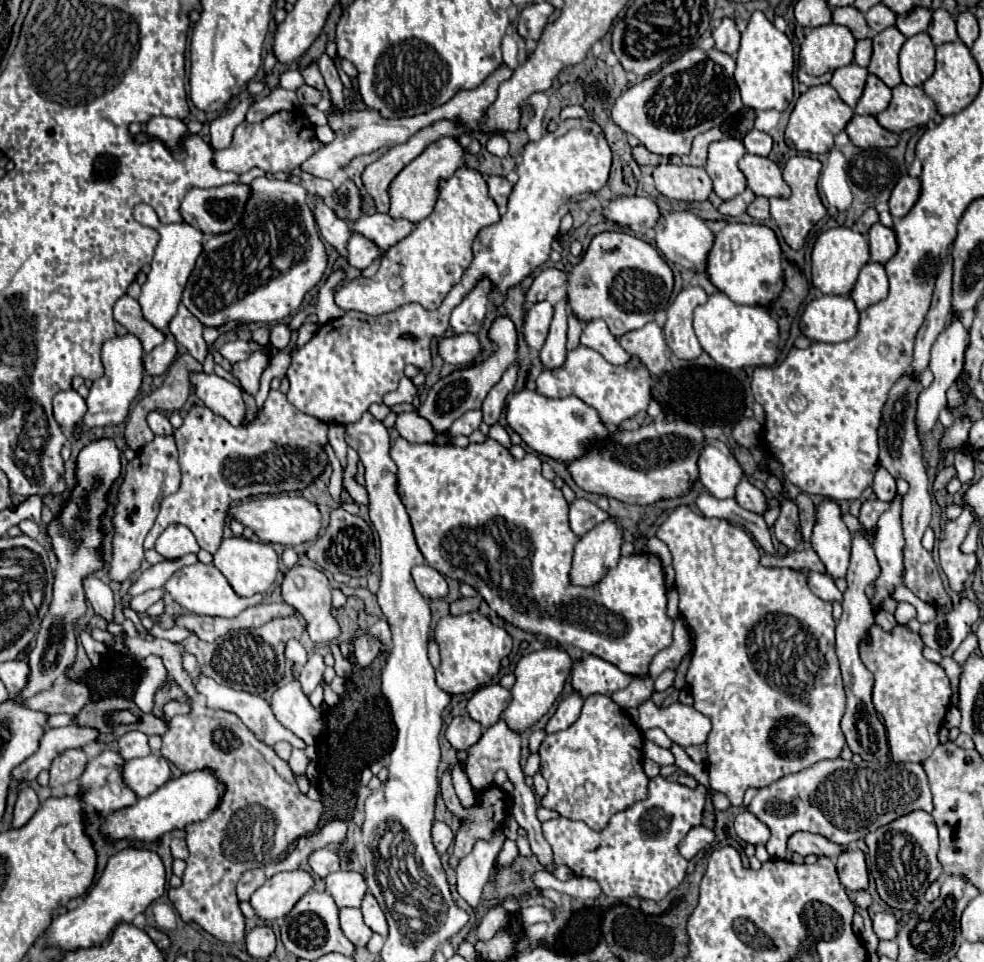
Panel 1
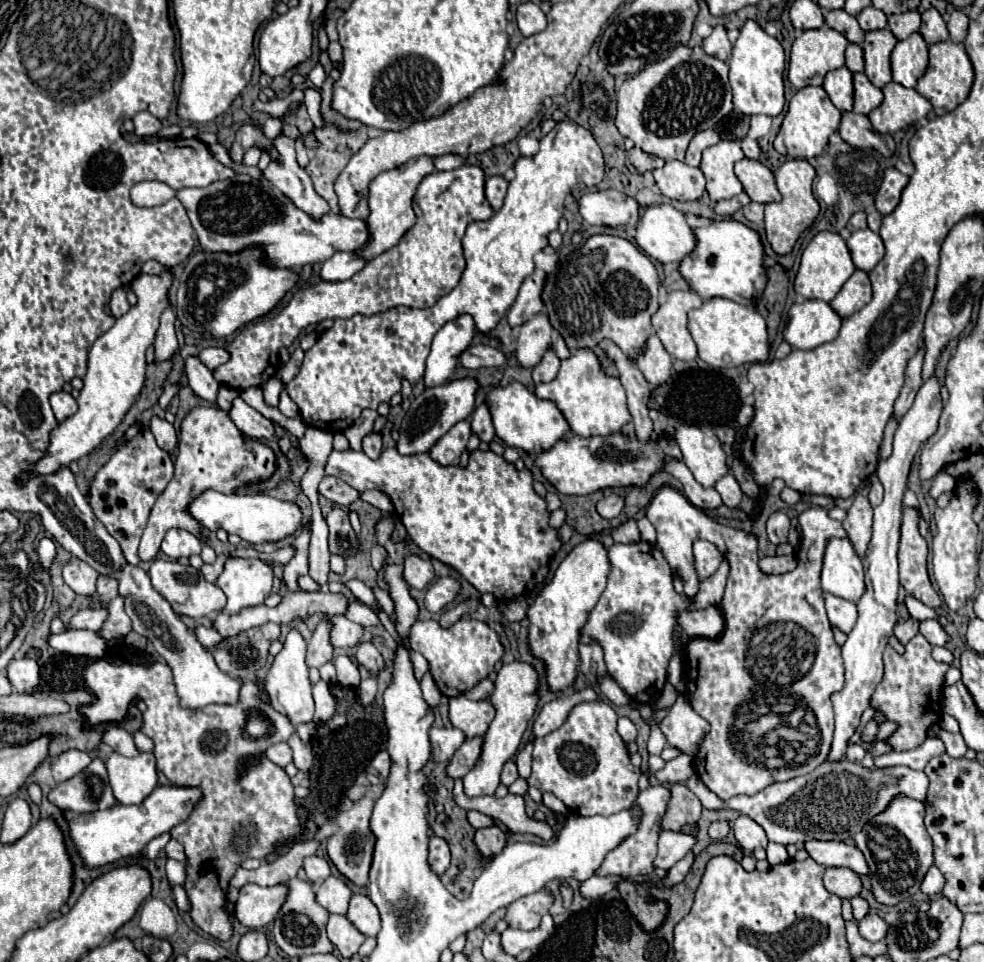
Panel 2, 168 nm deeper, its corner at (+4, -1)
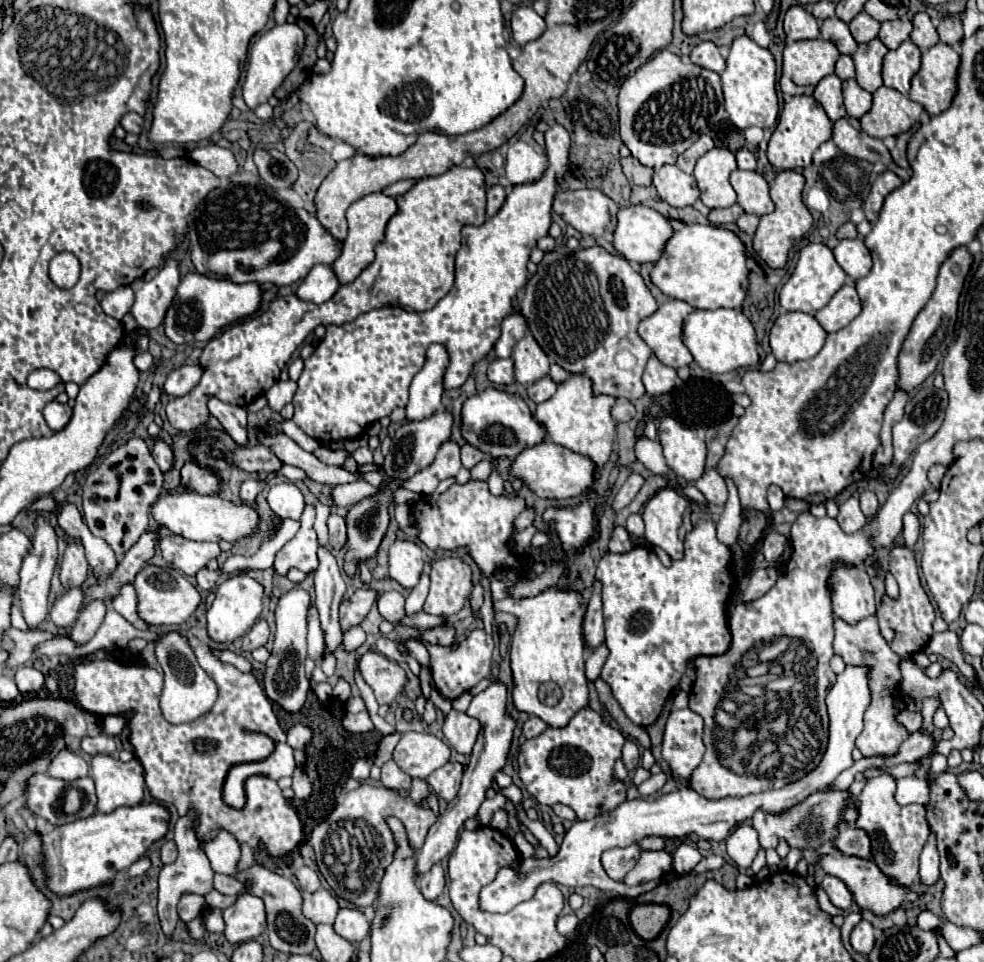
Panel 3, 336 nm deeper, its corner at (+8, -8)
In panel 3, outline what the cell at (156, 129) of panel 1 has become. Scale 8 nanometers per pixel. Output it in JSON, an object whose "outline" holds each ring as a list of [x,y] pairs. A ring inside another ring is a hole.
{"outline":[[[128,112],[128,114],[122,116],[120,126],[122,126],[126,132],[140,134],[140,128],[142,128],[142,116],[140,116],[140,114],[134,114],[134,112]]]}

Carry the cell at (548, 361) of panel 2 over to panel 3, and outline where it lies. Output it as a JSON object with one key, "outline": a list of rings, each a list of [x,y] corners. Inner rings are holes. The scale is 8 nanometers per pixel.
{"outline":[[[546,376],[546,378],[542,378],[542,380],[538,380],[538,382],[534,382],[534,384],[528,386],[528,396],[536,404],[552,398],[554,392],[556,392],[556,384],[552,382],[550,376]]]}

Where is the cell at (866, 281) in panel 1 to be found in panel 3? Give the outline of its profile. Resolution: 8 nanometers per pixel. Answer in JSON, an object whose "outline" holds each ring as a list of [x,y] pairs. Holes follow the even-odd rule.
{"outline":[[[848,282],[836,292],[836,296],[822,310],[814,314],[814,318],[826,332],[838,332],[840,328],[848,326],[860,314],[860,310],[862,306],[856,288],[852,286],[852,282]]]}

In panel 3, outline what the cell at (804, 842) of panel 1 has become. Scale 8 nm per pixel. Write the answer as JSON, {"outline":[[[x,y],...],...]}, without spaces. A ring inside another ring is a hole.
{"outline":[[[832,854],[832,856],[816,856],[816,862],[826,874],[840,878],[848,886],[854,902],[862,910],[870,910],[876,916],[886,916],[892,910],[902,908],[904,904],[914,904],[916,900],[920,900],[920,892],[914,892],[912,888],[900,888],[900,884],[892,884],[892,880],[888,880],[888,876],[884,876],[884,872],[880,872],[880,868],[876,868],[876,864],[870,860]]]}

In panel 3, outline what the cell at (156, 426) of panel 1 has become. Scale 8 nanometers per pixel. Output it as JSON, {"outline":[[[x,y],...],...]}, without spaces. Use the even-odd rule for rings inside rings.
{"outline":[[[156,440],[154,446],[152,446],[152,456],[154,456],[154,460],[156,460],[156,464],[160,466],[162,472],[168,472],[172,468],[172,450],[166,442]]]}

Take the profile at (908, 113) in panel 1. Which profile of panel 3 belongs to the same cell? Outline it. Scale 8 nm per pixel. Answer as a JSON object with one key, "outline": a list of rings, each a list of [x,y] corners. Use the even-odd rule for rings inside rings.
{"outline":[[[880,86],[872,96],[872,108],[860,118],[860,124],[862,130],[874,138],[900,136],[908,132],[918,122],[924,110],[906,94],[900,94],[898,90],[886,86]]]}

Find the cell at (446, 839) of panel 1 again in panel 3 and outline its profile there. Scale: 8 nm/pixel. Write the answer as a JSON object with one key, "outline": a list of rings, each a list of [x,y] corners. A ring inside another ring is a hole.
{"outline":[[[438,864],[430,872],[422,874],[418,880],[418,888],[426,900],[436,900],[442,894],[444,884],[446,884],[446,876],[444,876],[442,866]]]}

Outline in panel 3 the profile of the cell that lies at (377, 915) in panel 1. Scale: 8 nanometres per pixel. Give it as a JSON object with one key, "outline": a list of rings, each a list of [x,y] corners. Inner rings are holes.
{"outline":[[[356,908],[340,910],[334,922],[334,930],[348,942],[362,942],[370,936],[370,922],[366,916]]]}

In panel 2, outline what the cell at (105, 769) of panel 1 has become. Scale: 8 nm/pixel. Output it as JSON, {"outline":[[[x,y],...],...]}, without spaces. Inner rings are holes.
{"outline":[[[98,757],[82,771],[80,775],[56,785],[48,799],[64,811],[78,811],[78,813],[92,813],[100,809],[110,809],[116,805],[116,797],[112,787],[108,785],[106,763]]]}

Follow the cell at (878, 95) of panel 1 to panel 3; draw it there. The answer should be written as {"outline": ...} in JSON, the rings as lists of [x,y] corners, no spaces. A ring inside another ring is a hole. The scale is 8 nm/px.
{"outline":[[[846,80],[842,94],[844,94],[846,114],[852,118],[862,118],[872,106],[872,94],[862,90],[856,80]]]}

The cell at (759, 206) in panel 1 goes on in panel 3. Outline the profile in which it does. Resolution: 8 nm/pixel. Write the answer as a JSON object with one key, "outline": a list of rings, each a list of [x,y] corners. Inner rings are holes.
{"outline":[[[742,214],[740,218],[738,218],[738,228],[742,230],[742,232],[746,232],[746,234],[754,234],[756,232],[756,228],[758,228],[758,216],[752,216],[752,214]]]}

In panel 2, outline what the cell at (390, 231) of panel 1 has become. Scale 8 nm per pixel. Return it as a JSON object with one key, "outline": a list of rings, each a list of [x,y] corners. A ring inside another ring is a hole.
{"outline":[[[244,173],[228,181],[216,181],[204,189],[180,189],[176,197],[186,207],[204,251],[236,253],[244,247],[264,247],[268,265],[300,269],[308,263],[322,263],[336,251],[356,251],[368,243],[368,223],[364,219],[328,213],[322,221],[314,221],[296,209],[272,183],[256,181]]]}

